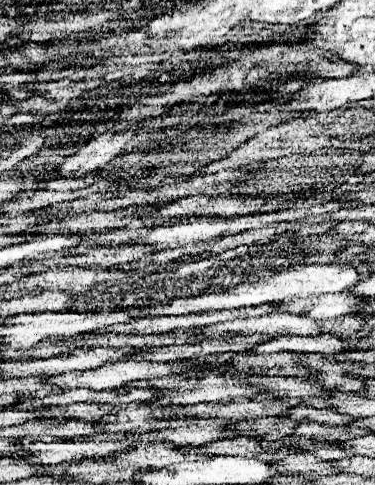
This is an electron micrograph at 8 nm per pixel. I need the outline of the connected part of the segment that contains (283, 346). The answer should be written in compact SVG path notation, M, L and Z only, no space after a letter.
M318 335L318 337L280 337L274 341L264 341L260 345L254 345L250 353L322 353L322 355L334 355L342 351L342 341L338 341L336 335Z

